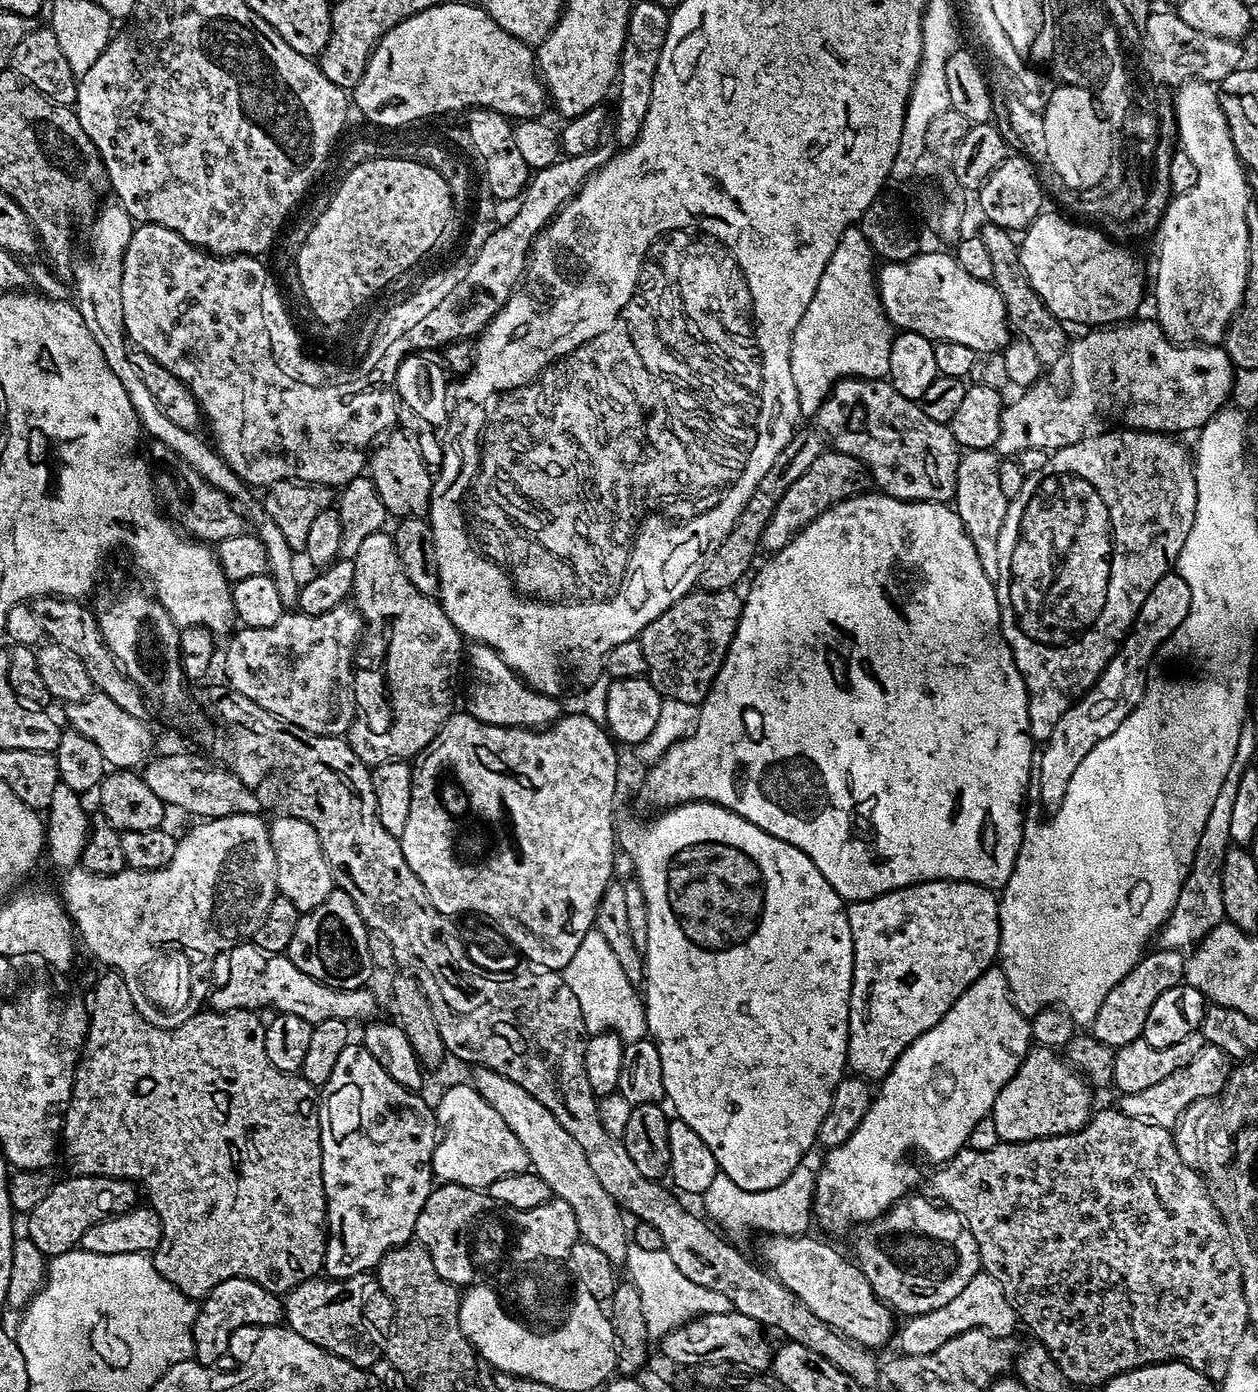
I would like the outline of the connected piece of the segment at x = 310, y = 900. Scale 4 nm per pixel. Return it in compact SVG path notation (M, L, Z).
M281 815L274 818L269 823L269 832L276 853L277 891L298 910L297 913L310 912L322 904L335 887L328 861L318 836L310 832L306 821Z

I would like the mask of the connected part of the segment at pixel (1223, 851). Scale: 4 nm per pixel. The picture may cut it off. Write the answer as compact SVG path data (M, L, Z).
M1232 790L1220 792L1218 798L1214 798L1214 806L1210 806L1206 824L1199 832L1197 848L1194 850L1194 862L1182 882L1178 902L1174 902L1174 910L1170 910L1166 922L1160 927L1159 947L1187 949L1199 944L1205 936L1210 934L1210 930L1225 923L1226 911L1222 906L1222 862L1232 844L1231 828L1237 819L1235 818L1236 803L1238 803L1238 797Z

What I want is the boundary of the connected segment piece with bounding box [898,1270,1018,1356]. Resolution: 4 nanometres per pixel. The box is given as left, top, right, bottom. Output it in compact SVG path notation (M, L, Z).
M981 1270L948 1304L920 1315L916 1320L905 1321L904 1324L898 1332L901 1346L899 1349L903 1355L917 1356L933 1353L943 1342L969 1331L986 1331L994 1337L1009 1339L1014 1334L1012 1332L1015 1326L1018 1326L1018 1319L1015 1308L1006 1301L1003 1283Z

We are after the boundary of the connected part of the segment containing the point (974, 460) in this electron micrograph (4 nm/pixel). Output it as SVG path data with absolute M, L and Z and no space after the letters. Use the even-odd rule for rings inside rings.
M993 449L965 451L959 460L957 470L957 490L954 507L968 537L974 543L978 559L985 566L994 566L997 562L997 540L1005 521L1009 499L996 498L996 480L998 479L999 455Z

